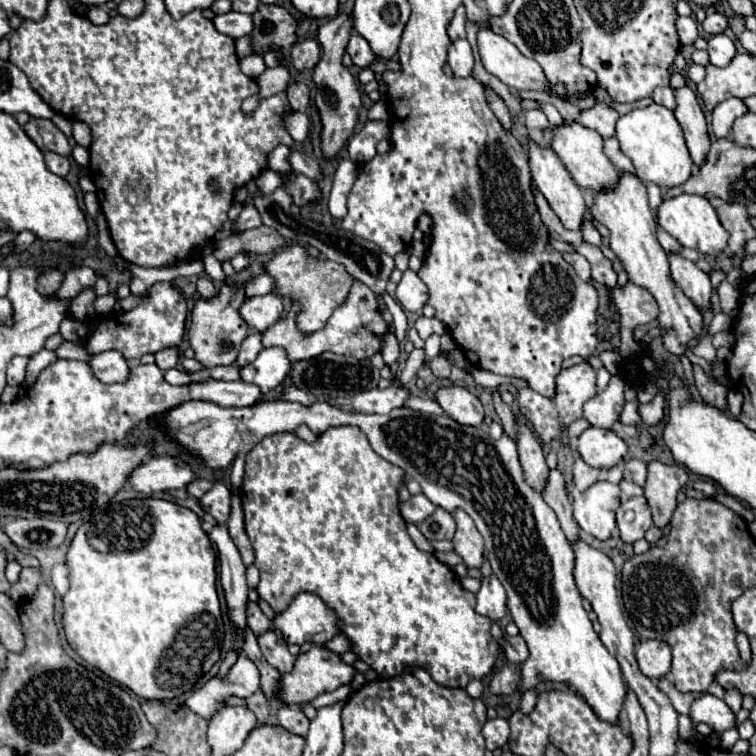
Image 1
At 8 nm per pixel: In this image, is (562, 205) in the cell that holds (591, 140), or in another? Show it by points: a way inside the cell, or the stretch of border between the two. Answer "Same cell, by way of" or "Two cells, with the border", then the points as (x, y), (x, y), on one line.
Two cells, with the border (550, 147), (557, 153), (563, 165), (571, 174), (573, 181), (582, 191)

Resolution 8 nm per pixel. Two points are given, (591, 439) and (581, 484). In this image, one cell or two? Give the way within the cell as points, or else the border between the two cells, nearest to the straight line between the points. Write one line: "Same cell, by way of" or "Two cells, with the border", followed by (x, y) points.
Two cells, with the border (576, 455), (581, 456), (583, 458), (583, 461), (585, 461), (587, 465), (590, 465), (591, 467), (594, 467), (595, 469), (598, 469), (602, 472)

